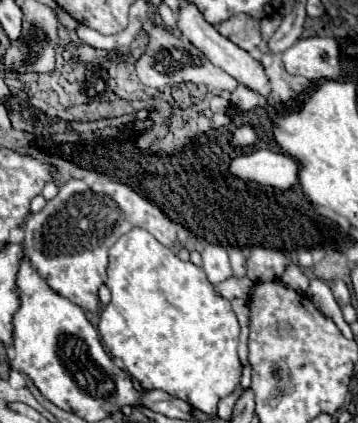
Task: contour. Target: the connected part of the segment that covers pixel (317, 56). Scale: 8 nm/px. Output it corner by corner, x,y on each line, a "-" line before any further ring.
301,38
281,56
289,74
305,76
307,80
337,80
341,78
339,42
335,38

